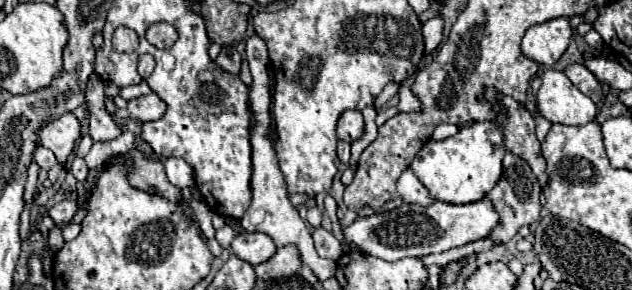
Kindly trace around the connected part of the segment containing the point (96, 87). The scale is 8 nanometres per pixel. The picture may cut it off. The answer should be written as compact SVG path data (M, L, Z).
M93 74L87 82L86 102L89 111L89 136L93 142L113 140L121 136L121 128L113 122L111 114L107 114L104 102L103 82Z

